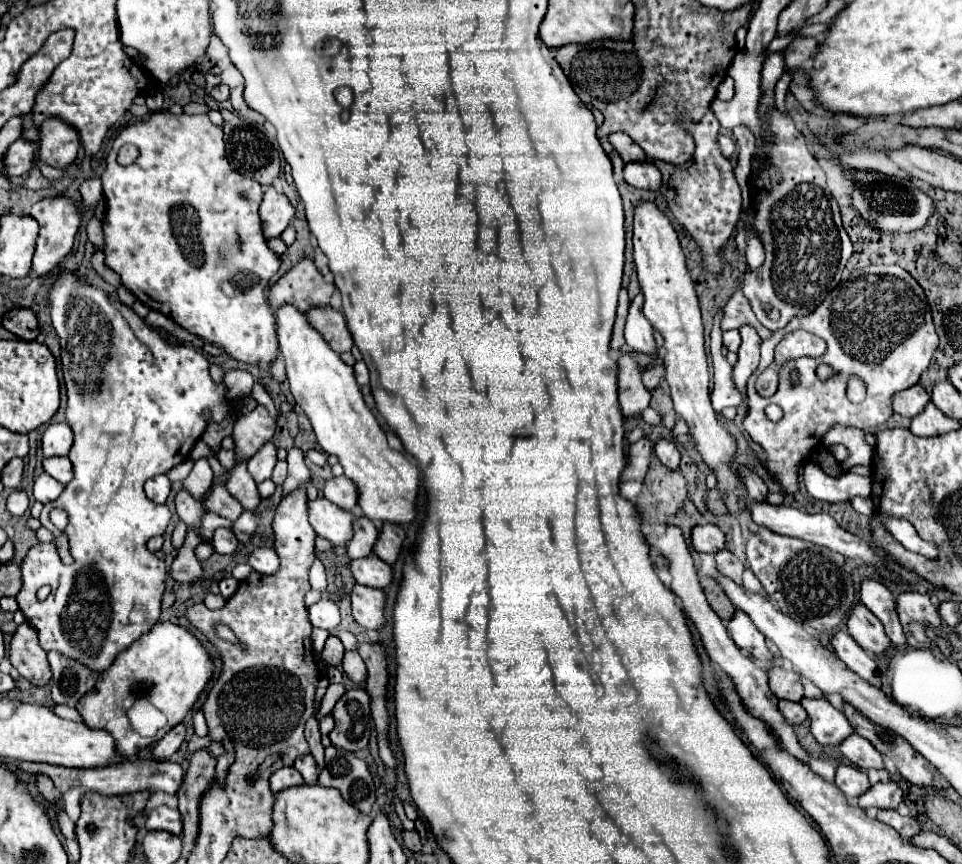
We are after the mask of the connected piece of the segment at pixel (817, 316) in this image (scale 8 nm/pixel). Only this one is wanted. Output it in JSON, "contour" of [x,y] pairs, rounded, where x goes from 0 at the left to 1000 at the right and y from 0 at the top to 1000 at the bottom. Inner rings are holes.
{"contour":[[[904,307],[900,311],[890,311],[881,318],[881,323],[877,323],[859,346],[854,353],[848,355],[846,362],[842,362],[840,367],[830,367],[823,369],[815,381],[807,383],[800,392],[792,395],[792,416],[788,422],[788,429],[784,434],[780,434],[778,443],[775,443],[775,457],[778,457],[778,480],[773,485],[773,499],[782,506],[782,510],[786,510],[788,515],[794,517],[796,529],[798,529],[798,543],[802,547],[807,547],[807,557],[813,561],[813,568],[823,573],[830,564],[830,552],[827,552],[827,541],[832,536],[836,536],[836,531],[842,527],[842,522],[846,522],[850,515],[854,515],[854,503],[867,492],[867,490],[875,490],[875,492],[886,492],[892,494],[896,499],[902,499],[911,492],[917,492],[925,485],[927,476],[927,457],[931,453],[944,450],[950,443],[954,443],[958,429],[967,422],[971,406],[975,404],[975,388],[973,388],[973,378],[969,372],[969,360],[965,353],[965,346],[958,337],[958,332],[954,330],[954,325],[942,316],[938,309],[933,307]],[[827,381],[836,381],[844,388],[854,390],[861,397],[861,406],[857,413],[852,416],[830,416],[830,418],[821,418],[815,422],[815,427],[811,429],[811,448],[807,453],[807,457],[802,457],[800,462],[792,462],[786,450],[784,450],[784,441],[788,436],[788,432],[792,432],[802,418],[805,418],[805,406],[809,397],[815,392],[815,388],[827,383]],[[850,422],[863,422],[869,434],[865,434],[859,441],[852,441],[848,434],[848,425]],[[827,429],[830,434],[830,443],[823,443],[823,432]],[[881,434],[894,434],[902,448],[902,457],[896,466],[888,469],[881,464],[879,459],[879,441]],[[807,466],[815,480],[811,487],[800,487],[794,478],[794,471]]]}

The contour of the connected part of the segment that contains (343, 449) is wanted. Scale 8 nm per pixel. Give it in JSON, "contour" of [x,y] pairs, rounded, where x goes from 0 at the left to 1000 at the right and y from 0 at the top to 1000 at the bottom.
{"contour":[[[293,353],[287,360],[287,385],[301,453],[320,480],[333,517],[341,527],[349,527],[358,541],[358,550],[370,559],[374,571],[372,584],[378,596],[391,605],[428,605],[432,601],[437,566],[435,538],[424,536],[416,522],[405,520],[397,494],[376,462],[368,427],[343,404],[335,388],[322,378],[318,362],[306,353]]]}

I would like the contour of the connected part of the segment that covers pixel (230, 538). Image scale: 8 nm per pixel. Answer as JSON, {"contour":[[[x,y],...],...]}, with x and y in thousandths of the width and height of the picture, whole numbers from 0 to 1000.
{"contour":[[[227,610],[220,619],[220,631],[225,635],[225,640],[229,642],[239,642],[245,638],[245,631],[247,631],[247,624],[243,619],[243,615],[239,610]]]}

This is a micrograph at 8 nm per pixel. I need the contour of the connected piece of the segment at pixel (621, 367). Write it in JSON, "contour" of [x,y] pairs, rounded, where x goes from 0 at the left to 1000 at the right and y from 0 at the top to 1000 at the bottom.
{"contour":[[[647,406],[642,413],[642,466],[649,483],[661,483],[676,469],[676,450],[669,448],[665,436],[667,427],[661,422],[661,418],[655,411],[651,411],[651,406]]]}

